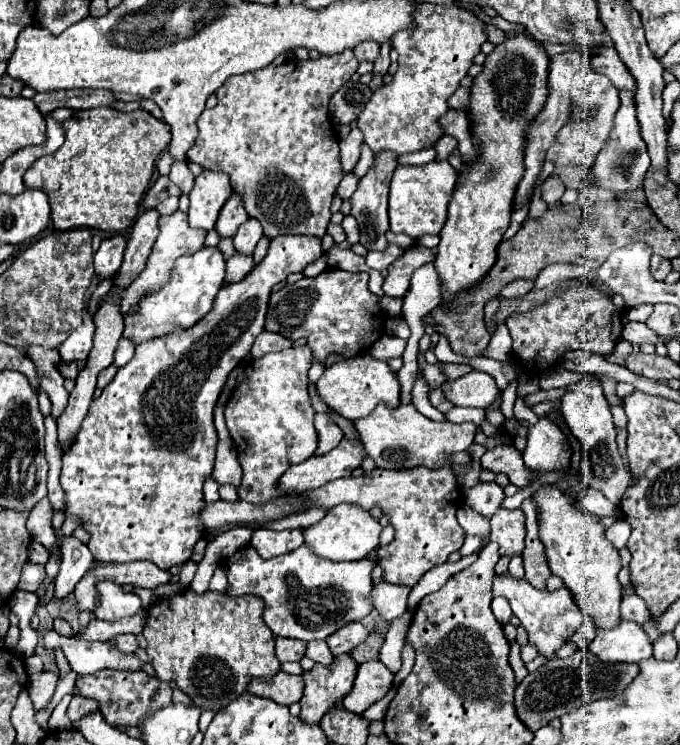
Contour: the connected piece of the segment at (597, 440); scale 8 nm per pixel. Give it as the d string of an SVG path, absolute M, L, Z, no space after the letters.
M592 376L592 378L586 378L582 382L566 386L566 394L562 398L560 410L564 414L566 424L570 426L572 434L584 446L584 462L580 466L584 482L590 488L600 490L610 502L618 504L626 486L632 484L632 474L626 472L622 466L622 458L618 454L618 446L616 446L616 426L612 422L610 404L604 398L600 378Z

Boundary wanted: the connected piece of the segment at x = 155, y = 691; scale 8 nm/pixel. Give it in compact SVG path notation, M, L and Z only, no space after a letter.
M104 668L96 674L80 676L76 680L76 692L80 696L92 698L98 702L100 712L104 720L114 728L126 728L126 726L140 726L146 718L150 718L154 712L174 704L172 702L172 682L162 682L158 676L150 676L144 670L130 672L130 670L112 670Z

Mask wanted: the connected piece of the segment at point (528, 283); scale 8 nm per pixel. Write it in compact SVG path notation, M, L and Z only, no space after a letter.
M514 280L514 282L510 282L508 286L504 286L500 294L502 294L504 298L518 298L518 296L528 294L528 292L532 290L532 286L534 286L532 280Z

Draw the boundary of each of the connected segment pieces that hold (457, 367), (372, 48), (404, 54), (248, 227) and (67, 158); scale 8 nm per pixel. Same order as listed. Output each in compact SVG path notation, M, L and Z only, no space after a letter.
M438 362L438 366L440 366L442 374L448 377L448 380L455 380L458 376L468 374L468 372L472 370L472 366L468 366L468 364L448 364L448 366L446 366L444 362Z
M362 42L360 46L356 46L354 50L358 62L374 62L380 54L380 46L376 42Z
M420 4L414 20L418 28L402 30L392 42L392 48L398 52L394 80L372 94L356 122L364 134L364 142L374 154L390 150L396 156L402 156L434 148L440 136L444 136L440 116L450 110L448 98L458 90L460 80L468 74L474 58L480 54L480 46L488 40L488 24L474 12L458 6Z
M248 218L234 236L234 248L242 254L252 254L256 242L262 238L262 226L256 218Z
M114 108L76 110L68 120L62 122L62 126L66 132L64 144L54 154L42 156L36 164L32 164L32 168L24 174L24 186L38 188L48 194L52 224L56 230L98 228L104 232L120 232L130 228L136 222L138 206L150 186L156 160L170 142L170 126L156 120L146 110L120 112Z

